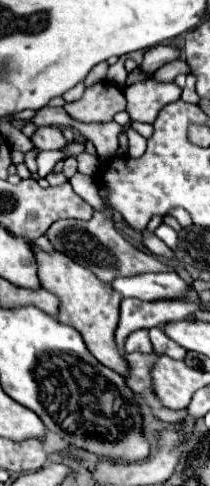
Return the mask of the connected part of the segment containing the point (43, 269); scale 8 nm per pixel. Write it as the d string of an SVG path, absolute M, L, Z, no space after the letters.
M32 246L36 262L38 262L38 276L42 286L48 292L54 292L60 298L60 314L58 320L62 324L68 324L72 328L76 328L86 346L90 348L92 356L102 362L104 366L108 366L110 370L128 376L130 372L130 364L126 360L124 354L120 354L116 340L114 340L114 332L118 326L118 318L120 318L120 300L122 296L110 288L110 284L100 282L88 268L76 264L72 258L68 258L66 254L60 252L42 252L40 248Z

